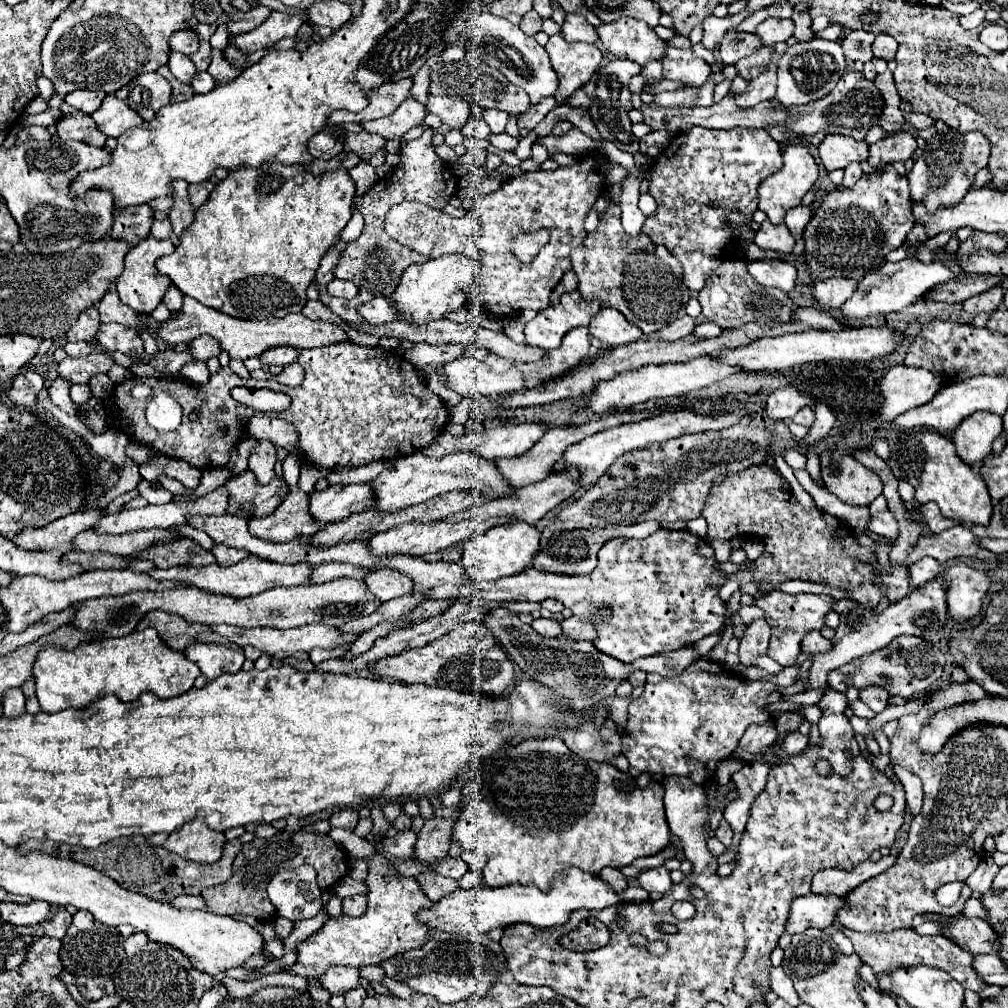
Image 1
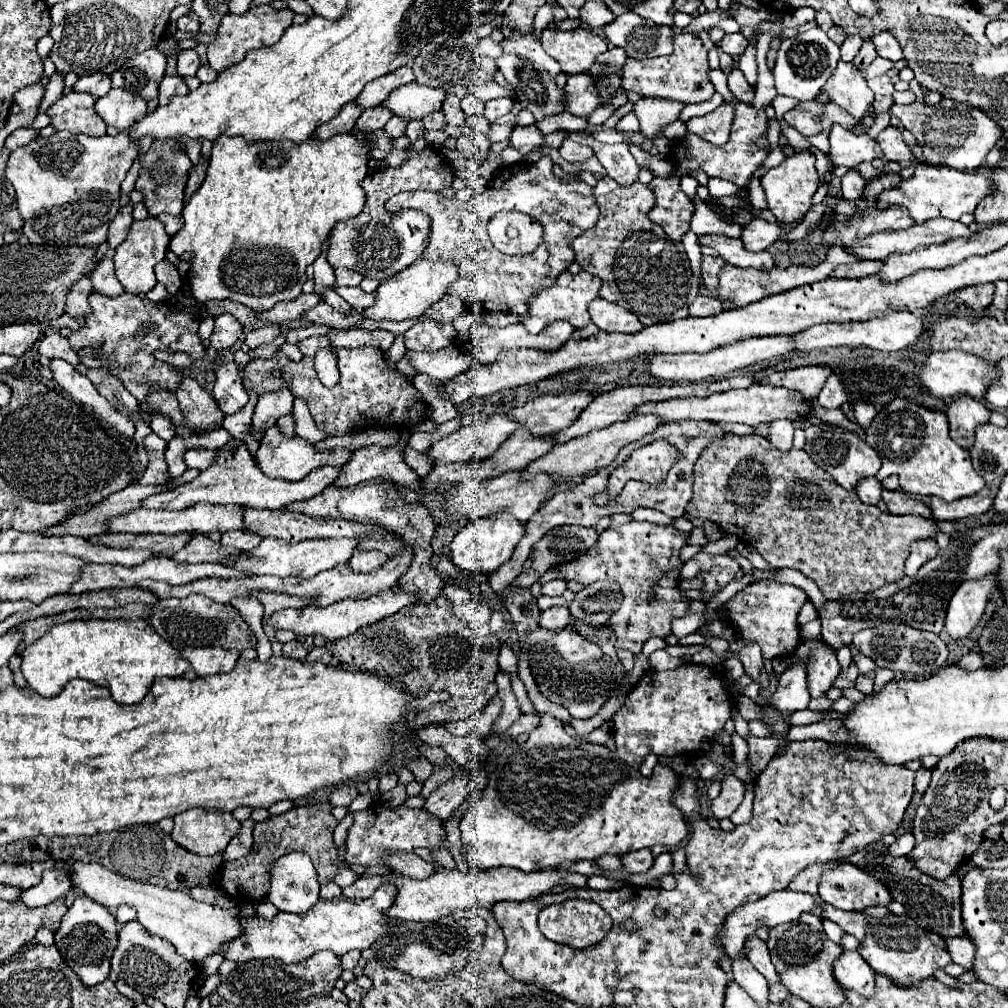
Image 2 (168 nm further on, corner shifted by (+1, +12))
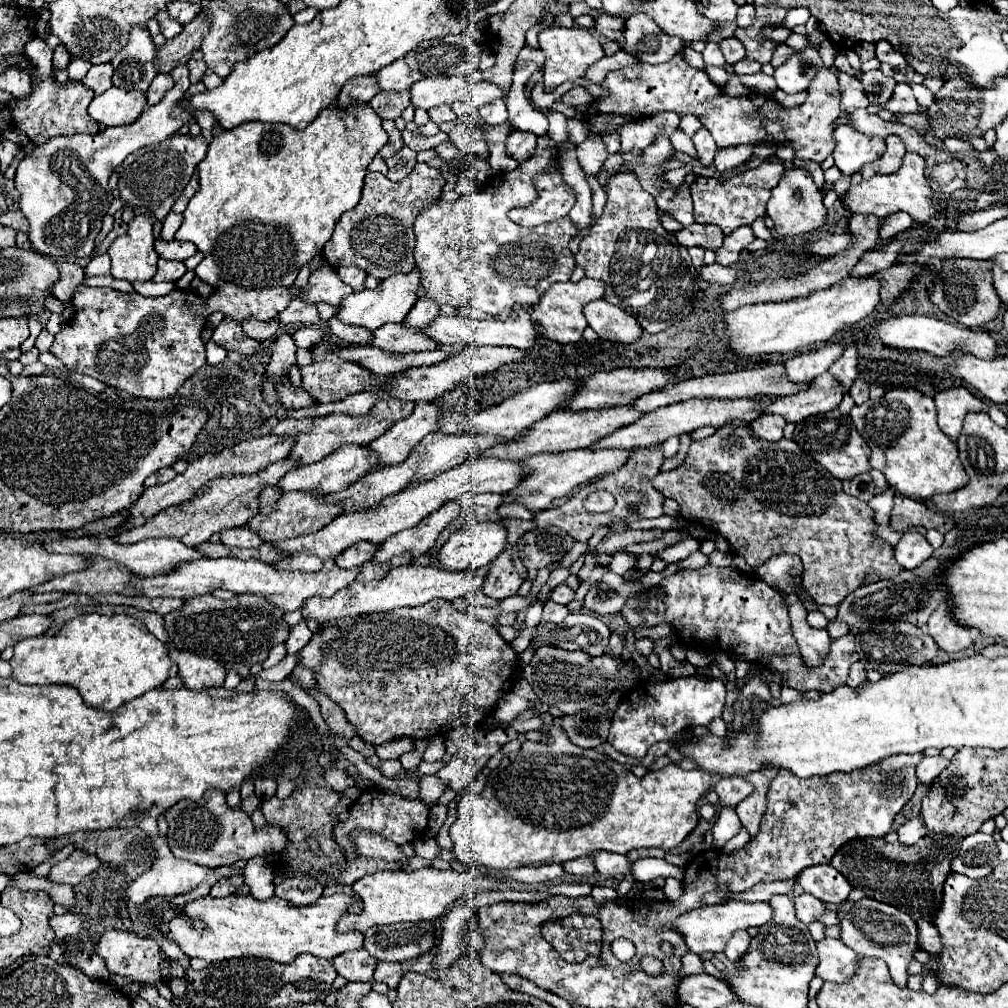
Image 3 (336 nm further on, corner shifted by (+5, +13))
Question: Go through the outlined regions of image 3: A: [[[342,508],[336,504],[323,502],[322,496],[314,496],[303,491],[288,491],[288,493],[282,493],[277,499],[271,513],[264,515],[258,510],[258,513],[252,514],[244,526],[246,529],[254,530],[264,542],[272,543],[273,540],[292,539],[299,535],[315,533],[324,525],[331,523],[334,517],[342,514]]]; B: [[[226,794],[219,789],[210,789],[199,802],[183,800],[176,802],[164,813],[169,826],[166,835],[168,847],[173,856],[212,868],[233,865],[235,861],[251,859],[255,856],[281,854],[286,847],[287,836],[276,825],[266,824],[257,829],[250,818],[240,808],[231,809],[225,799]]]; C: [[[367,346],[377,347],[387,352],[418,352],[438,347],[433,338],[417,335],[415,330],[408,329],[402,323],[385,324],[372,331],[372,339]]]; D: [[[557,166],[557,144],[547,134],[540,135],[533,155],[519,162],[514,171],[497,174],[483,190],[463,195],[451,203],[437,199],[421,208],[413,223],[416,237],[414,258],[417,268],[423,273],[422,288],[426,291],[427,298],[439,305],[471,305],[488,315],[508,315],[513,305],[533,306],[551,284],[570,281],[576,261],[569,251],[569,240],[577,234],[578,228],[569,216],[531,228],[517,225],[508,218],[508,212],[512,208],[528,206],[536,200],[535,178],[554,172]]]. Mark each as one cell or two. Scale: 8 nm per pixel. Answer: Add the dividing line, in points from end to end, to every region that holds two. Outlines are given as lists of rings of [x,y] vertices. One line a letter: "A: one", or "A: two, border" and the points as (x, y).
A: one
B: one
C: one
D: one

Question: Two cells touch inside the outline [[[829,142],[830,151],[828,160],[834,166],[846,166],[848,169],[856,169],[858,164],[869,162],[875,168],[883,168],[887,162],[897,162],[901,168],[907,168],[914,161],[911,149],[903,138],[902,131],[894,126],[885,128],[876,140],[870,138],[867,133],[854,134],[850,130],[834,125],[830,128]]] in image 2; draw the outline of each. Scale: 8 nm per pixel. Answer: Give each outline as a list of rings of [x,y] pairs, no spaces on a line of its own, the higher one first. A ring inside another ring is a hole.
[[[834,125],[830,128],[830,151],[828,160],[834,166],[856,169],[858,164],[882,159],[884,152],[878,142],[867,133],[854,134],[850,130]]]
[[[894,126],[885,128],[876,138],[883,149],[884,157],[870,162],[875,168],[883,168],[887,162],[897,162],[901,168],[907,168],[914,161],[911,149],[903,138],[902,131]]]

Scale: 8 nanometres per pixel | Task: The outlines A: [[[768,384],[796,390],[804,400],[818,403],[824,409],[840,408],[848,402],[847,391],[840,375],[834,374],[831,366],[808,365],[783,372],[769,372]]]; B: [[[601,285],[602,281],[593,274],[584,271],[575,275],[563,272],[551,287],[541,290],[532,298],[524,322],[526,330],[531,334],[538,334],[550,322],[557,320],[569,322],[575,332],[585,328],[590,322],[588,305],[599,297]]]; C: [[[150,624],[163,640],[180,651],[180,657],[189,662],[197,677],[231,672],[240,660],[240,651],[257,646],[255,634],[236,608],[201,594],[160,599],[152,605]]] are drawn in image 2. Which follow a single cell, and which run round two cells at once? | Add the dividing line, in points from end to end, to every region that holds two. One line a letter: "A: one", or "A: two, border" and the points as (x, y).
A: two, border (832, 372), (826, 378), (815, 401)
B: one
C: two, border (180, 651), (187, 646), (222, 646), (225, 649), (236, 649), (239, 651)

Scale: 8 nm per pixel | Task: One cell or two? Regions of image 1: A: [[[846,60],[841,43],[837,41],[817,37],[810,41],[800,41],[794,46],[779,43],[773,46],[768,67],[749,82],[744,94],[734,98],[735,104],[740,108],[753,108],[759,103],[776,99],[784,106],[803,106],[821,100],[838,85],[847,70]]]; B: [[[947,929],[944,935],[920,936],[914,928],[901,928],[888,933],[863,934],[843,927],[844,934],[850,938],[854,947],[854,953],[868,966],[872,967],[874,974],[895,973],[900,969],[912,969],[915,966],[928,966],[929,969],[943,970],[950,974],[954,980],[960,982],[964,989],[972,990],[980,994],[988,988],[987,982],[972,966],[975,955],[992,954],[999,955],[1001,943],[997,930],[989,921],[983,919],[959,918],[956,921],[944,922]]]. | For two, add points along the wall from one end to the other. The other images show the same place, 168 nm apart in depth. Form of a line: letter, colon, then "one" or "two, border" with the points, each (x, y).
A: two, border (789, 46), (778, 63), (775, 98)
B: two, border (944, 935), (969, 949), (974, 955)

